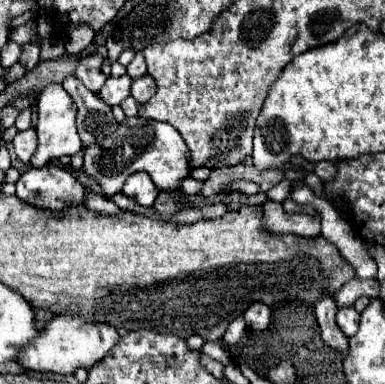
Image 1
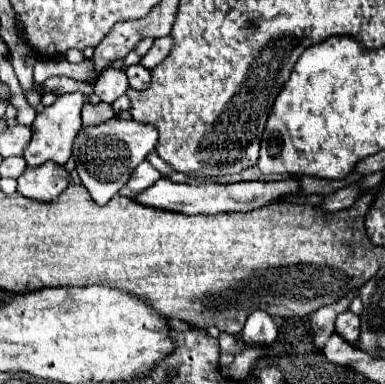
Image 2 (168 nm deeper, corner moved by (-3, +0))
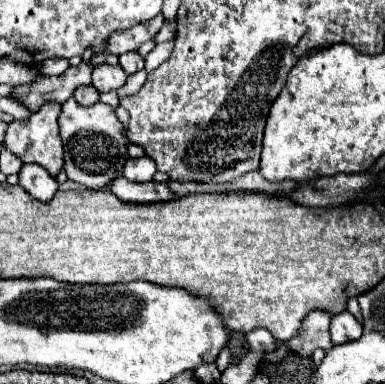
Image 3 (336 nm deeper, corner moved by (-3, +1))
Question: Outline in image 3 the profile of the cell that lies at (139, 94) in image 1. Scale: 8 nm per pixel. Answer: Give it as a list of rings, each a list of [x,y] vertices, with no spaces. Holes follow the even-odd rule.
[[[125,52],[119,56],[119,66],[123,66],[127,74],[133,74],[143,68],[143,56],[139,52]]]

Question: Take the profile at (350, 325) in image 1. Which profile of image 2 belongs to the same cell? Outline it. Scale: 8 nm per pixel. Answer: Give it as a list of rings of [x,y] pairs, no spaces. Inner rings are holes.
[[[351,311],[341,313],[335,321],[335,333],[339,333],[347,341],[357,341],[361,333],[361,319]]]

